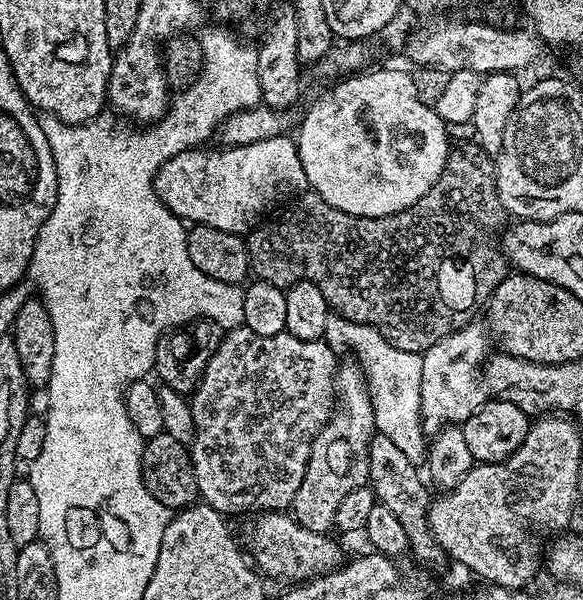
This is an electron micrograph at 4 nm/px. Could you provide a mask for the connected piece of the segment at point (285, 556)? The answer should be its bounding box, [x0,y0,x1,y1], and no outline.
[247,512,345,582]

